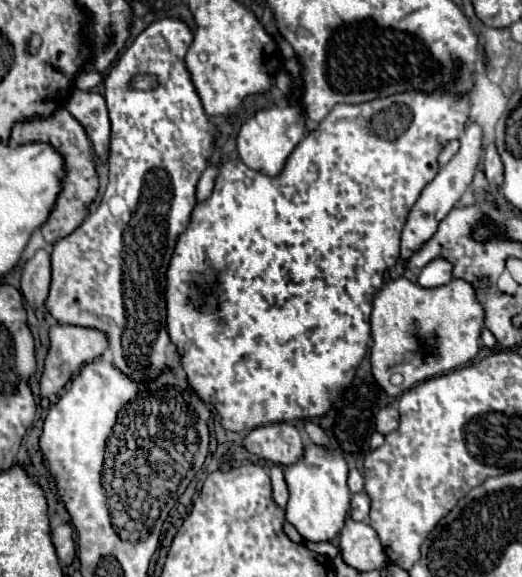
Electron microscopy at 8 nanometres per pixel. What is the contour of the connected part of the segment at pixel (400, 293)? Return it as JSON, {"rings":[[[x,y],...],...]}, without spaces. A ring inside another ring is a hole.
{"rings":[[[398,278],[376,292],[370,322],[374,340],[370,350],[372,376],[388,396],[396,398],[414,384],[464,366],[476,356],[480,350],[484,310],[476,300],[472,284],[466,280],[452,280],[438,288],[422,288],[406,278]],[[394,372],[404,376],[404,388],[390,384]]]}

